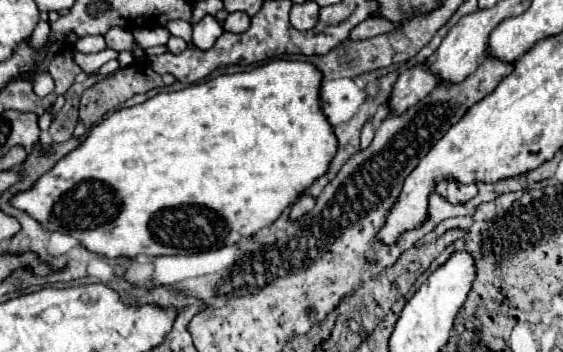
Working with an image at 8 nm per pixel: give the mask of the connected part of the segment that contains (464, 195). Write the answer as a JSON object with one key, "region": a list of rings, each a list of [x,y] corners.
{"region":[[[450,181],[450,183],[446,183],[446,193],[444,193],[444,197],[450,201],[450,203],[454,203],[454,205],[464,205],[464,203],[468,203],[472,197],[476,197],[476,193],[478,193],[478,187],[472,183],[472,185],[460,185],[460,183],[454,183],[454,181]]]}

